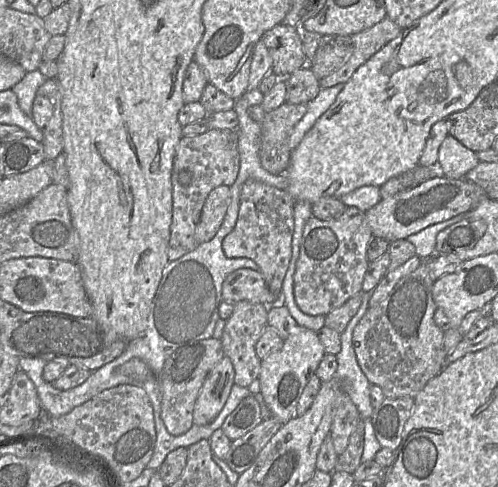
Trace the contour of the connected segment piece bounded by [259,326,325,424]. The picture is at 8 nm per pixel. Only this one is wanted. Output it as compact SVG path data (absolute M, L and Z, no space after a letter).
M297 326L294 332L284 340L283 347L261 360L259 374L260 390L272 416L282 424L297 417L297 404L310 378L315 375L325 355L318 333L308 328Z

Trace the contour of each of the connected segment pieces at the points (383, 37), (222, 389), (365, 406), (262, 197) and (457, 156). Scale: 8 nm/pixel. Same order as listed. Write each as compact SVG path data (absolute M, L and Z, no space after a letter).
M386 16L371 28L352 35L353 52L340 68L320 79L320 87L329 88L338 83L346 83L362 64L397 37L401 31L402 28Z
M224 356L202 385L194 406L194 424L207 425L218 416L234 385L234 377L233 363L228 356Z
M372 291L363 292L362 302L346 329L341 334L341 350L336 355L337 370L335 378L340 382L341 388L356 405L362 420L370 418L374 408L370 399L371 383L362 372L353 347L353 331L369 308Z
M254 179L247 180L241 190L236 226L223 241L223 250L228 258L250 258L258 264L276 303L281 301L283 282L292 255L295 203L287 190Z
M447 135L439 147L437 170L449 179L461 179L479 164L477 154Z

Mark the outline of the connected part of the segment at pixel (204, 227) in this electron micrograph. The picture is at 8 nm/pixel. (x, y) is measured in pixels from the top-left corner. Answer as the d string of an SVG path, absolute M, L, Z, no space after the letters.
M218 186L209 193L195 230L195 240L198 244L210 241L217 234L230 203L231 187L229 186Z

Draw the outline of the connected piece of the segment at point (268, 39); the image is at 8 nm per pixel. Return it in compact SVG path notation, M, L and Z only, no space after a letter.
M277 24L261 37L272 58L272 72L285 77L308 65L296 26Z

